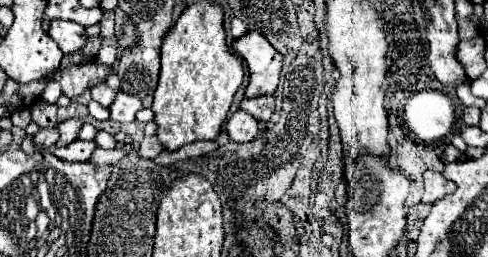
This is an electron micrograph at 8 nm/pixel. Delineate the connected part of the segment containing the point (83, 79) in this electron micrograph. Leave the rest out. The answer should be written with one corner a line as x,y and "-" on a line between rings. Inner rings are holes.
96,60
84,64
84,66
70,66
66,70
58,70
56,72
56,80
60,82
62,86
62,92
68,96
68,98
76,98
80,96
86,88
94,86
96,82
102,82
106,80
106,76
110,74
112,70
108,66
100,66

